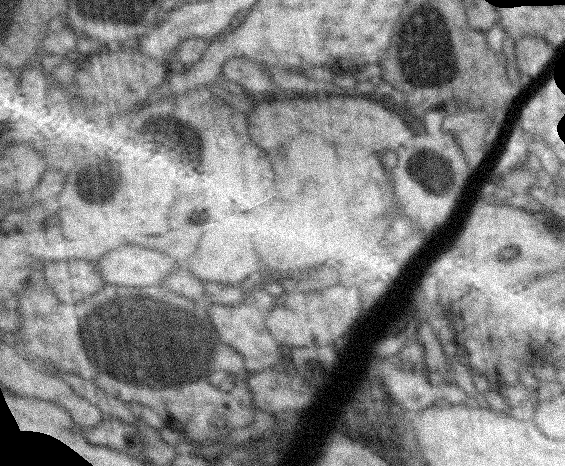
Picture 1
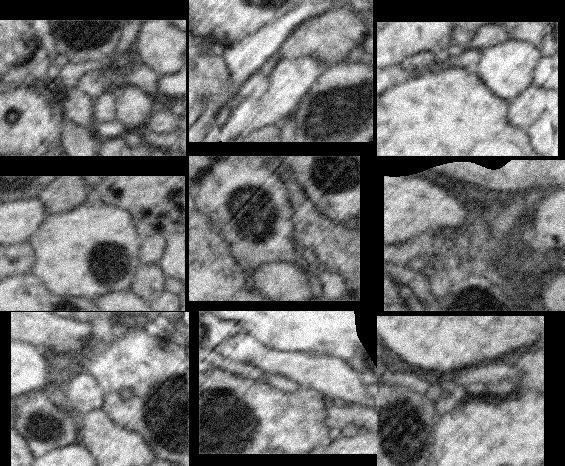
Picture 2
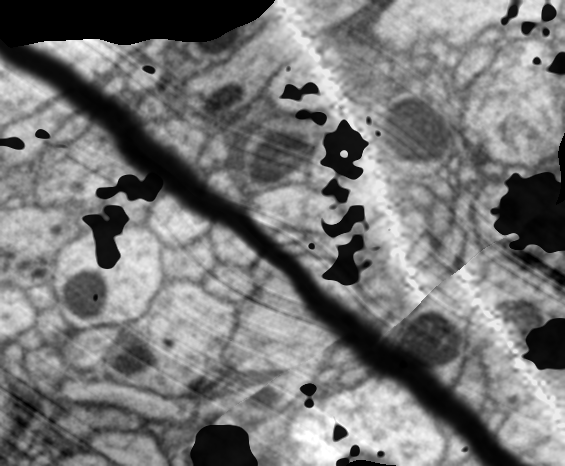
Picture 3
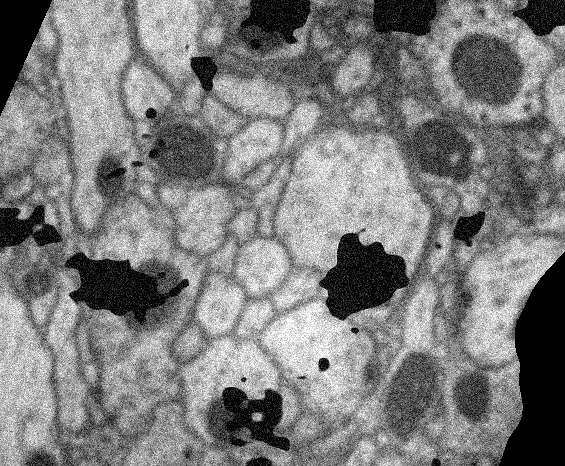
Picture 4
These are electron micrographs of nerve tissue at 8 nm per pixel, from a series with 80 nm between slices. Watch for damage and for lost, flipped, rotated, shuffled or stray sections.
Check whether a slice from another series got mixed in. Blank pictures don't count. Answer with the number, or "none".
none

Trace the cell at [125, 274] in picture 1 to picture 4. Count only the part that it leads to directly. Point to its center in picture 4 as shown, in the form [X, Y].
[221, 300]

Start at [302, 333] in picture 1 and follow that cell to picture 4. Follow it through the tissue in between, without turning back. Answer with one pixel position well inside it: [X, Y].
[261, 139]

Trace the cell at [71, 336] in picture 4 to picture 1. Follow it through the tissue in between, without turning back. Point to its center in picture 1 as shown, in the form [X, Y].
[21, 376]

